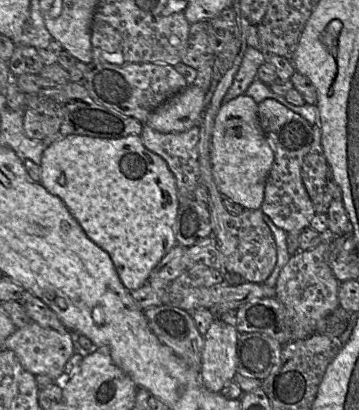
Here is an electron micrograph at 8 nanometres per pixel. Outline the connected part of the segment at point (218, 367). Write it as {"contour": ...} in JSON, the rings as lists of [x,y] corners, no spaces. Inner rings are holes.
{"contour":[[[214,320],[204,335],[200,375],[209,391],[220,392],[227,382],[233,380],[237,372],[238,335],[233,325],[221,320]]]}

